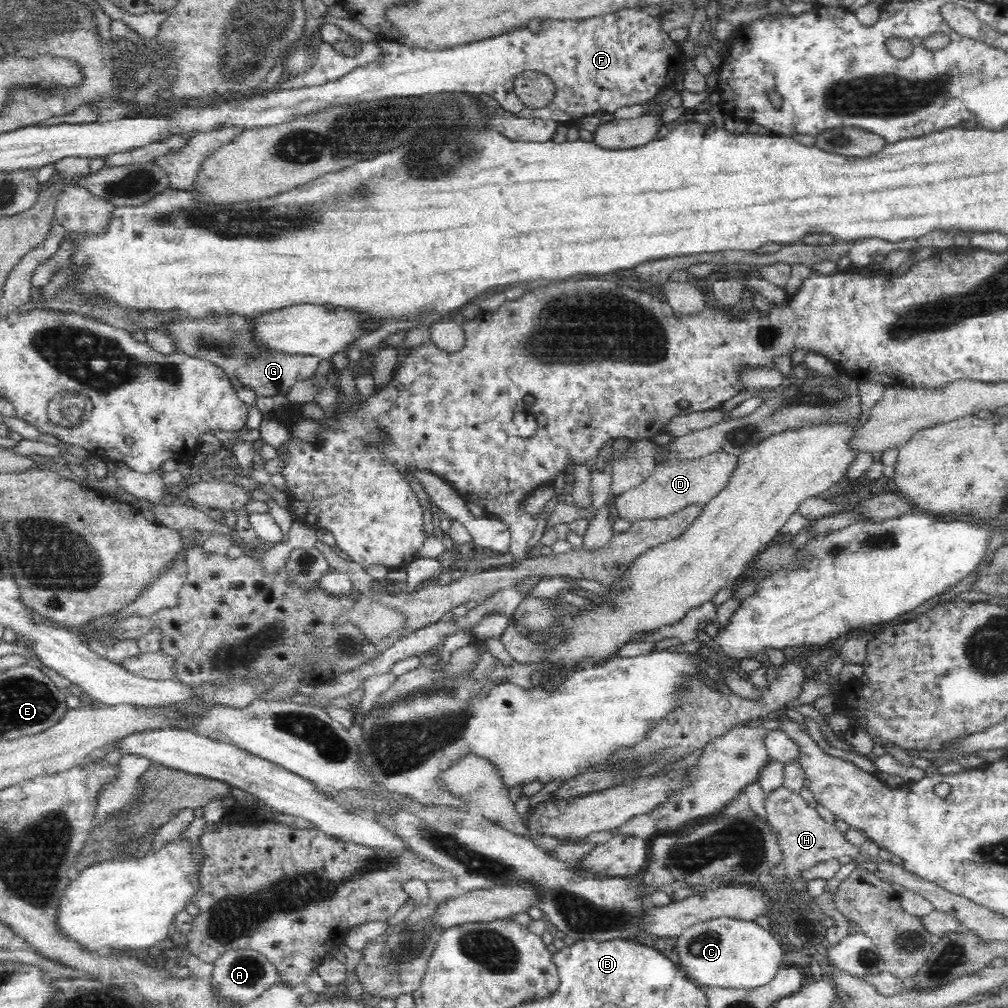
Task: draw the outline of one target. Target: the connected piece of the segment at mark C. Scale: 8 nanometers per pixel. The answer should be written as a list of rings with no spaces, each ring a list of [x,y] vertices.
[[[730,917],[713,918],[689,926],[677,938],[676,952],[680,956],[679,964],[684,968],[684,974],[688,978],[696,984],[724,989],[754,989],[768,984],[781,969],[782,954],[785,953],[773,930],[766,930],[752,920]]]

